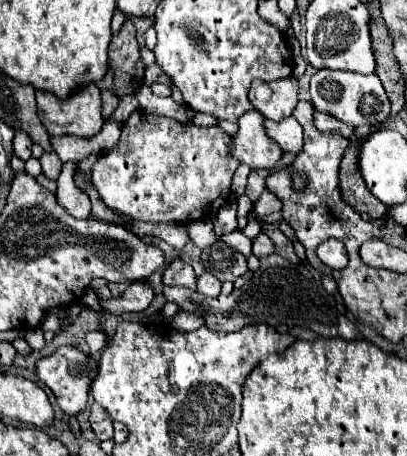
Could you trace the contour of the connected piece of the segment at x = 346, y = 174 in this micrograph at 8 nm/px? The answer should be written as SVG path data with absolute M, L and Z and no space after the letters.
M364 137L352 141L340 163L342 199L346 199L346 203L350 203L350 207L354 207L356 211L376 219L376 217L384 215L386 207L378 199L374 199L374 195L370 195L366 183L362 181L362 173L360 173L360 165L358 165L358 153L360 153L362 141L364 141Z

